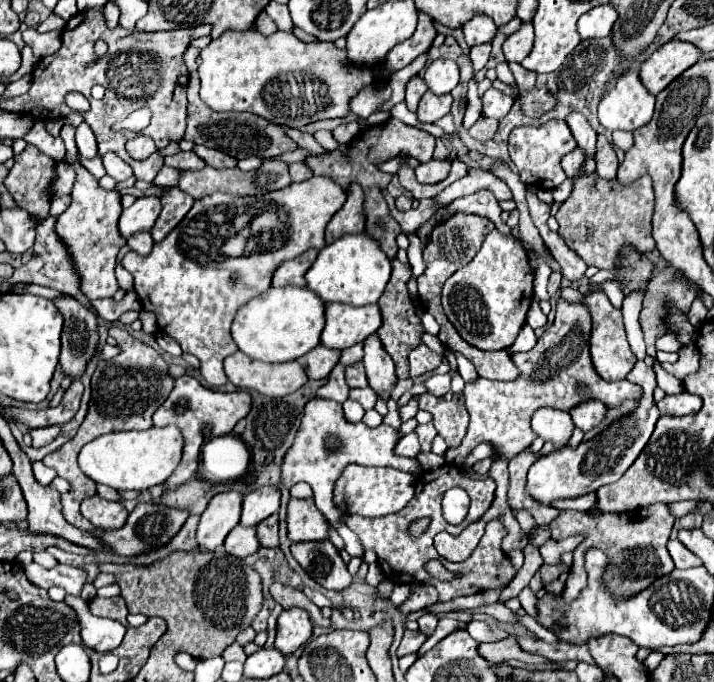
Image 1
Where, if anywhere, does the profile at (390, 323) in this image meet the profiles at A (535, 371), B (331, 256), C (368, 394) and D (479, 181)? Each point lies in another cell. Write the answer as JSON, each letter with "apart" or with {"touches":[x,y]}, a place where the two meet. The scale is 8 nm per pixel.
{"A":"apart","B":{"touches":[387,282]},"C":"apart","D":"apart"}

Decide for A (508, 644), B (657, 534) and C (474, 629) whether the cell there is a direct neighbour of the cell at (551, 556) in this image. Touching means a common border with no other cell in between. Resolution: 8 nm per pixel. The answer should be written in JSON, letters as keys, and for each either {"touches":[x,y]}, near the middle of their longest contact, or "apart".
{"A":"apart","B":{"touches":[568,537]},"C":"apart"}

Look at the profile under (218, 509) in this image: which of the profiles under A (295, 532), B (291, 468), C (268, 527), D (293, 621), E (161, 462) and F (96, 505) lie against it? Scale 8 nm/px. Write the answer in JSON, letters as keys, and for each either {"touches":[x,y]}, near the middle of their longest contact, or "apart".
{"A":"apart","B":"apart","C":"apart","D":"apart","E":"apart","F":"apart"}

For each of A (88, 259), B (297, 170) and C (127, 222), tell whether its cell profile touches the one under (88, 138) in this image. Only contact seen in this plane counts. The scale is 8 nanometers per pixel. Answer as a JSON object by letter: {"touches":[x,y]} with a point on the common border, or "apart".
{"A":{"touches":[76,143]},"B":"apart","C":"apart"}

